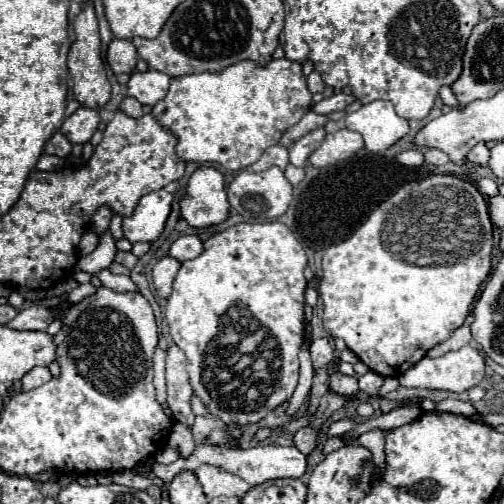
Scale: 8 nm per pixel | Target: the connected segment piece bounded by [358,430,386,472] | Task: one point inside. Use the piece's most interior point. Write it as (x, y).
(374, 440)

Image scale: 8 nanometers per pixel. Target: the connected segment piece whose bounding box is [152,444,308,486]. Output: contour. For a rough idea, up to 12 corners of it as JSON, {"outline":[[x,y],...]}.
{"outline":[[198,444],[188,458],[152,472],[168,484],[201,464],[248,484],[300,478],[308,456],[296,446],[250,450]]}

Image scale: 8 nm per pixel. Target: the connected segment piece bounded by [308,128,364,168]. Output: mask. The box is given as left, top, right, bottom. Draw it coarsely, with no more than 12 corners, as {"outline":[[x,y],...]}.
{"outline":[[342,128],[328,134],[308,158],[316,168],[336,164],[364,148],[362,136]]}

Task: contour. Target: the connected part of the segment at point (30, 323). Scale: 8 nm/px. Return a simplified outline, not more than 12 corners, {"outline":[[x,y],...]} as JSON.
{"outline":[[32,304],[20,310],[10,328],[46,330],[54,320],[50,308]]}

